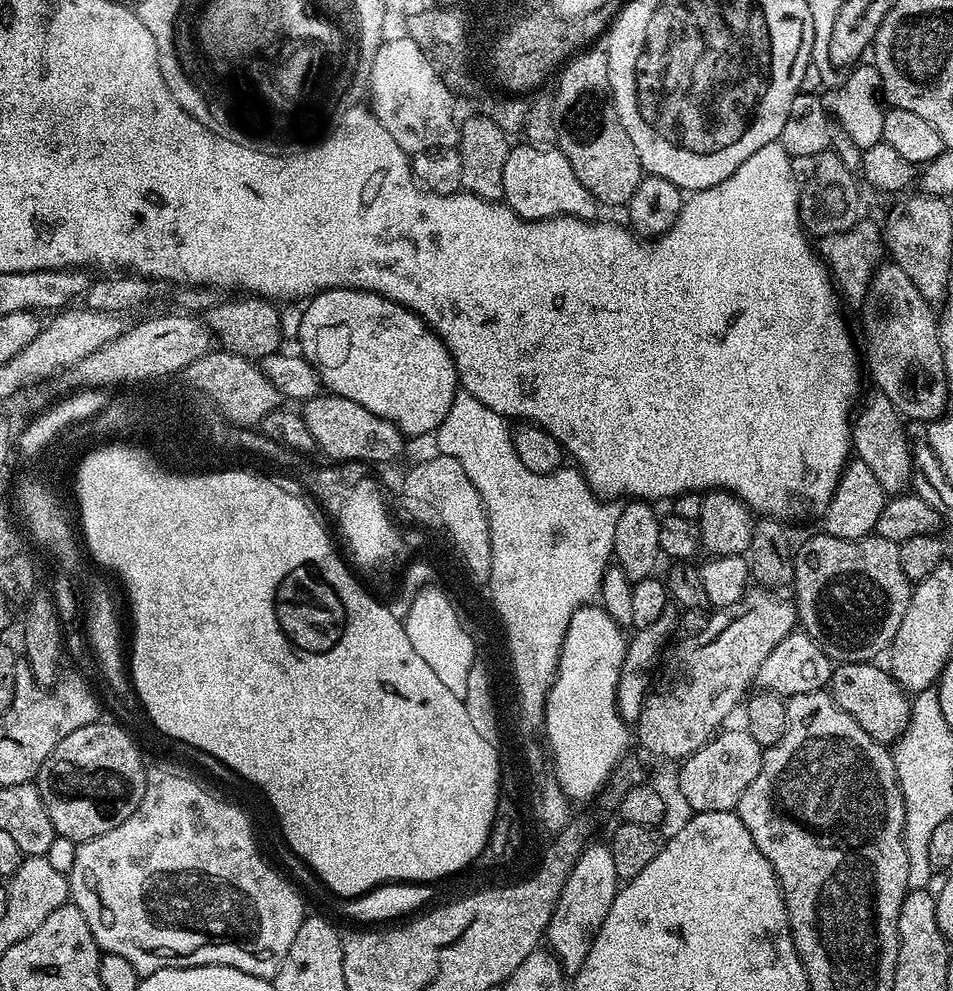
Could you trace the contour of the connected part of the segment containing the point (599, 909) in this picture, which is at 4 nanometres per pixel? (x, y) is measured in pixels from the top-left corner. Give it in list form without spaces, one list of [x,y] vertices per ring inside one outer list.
[[[589,843],[566,878],[566,886],[562,886],[562,894],[554,906],[546,933],[547,947],[565,973],[575,974],[582,962],[586,962],[586,954],[590,954],[590,946],[594,946],[594,938],[602,922],[606,922],[606,914],[610,914],[617,891],[618,877],[611,847],[607,843]]]

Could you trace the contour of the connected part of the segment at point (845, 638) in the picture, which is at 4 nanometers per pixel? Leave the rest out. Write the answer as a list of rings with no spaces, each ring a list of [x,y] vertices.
[[[877,534],[863,540],[819,535],[810,537],[797,552],[795,549],[792,560],[799,627],[833,662],[875,661],[879,652],[889,651],[912,597],[913,585],[902,574],[900,545]]]

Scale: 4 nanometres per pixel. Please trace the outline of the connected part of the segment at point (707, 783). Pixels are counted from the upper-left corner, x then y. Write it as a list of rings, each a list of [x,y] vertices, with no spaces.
[[[747,730],[723,732],[713,735],[708,743],[679,765],[680,792],[693,813],[733,811],[742,794],[746,794],[746,786],[750,786],[760,773],[764,761],[762,745],[754,742]]]

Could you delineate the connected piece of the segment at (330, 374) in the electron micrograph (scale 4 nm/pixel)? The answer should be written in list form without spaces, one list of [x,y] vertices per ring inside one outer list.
[[[330,288],[326,292],[318,292],[303,305],[303,310],[301,330],[298,337],[298,344],[301,348],[299,348],[299,351],[304,359],[316,367],[321,385],[331,395],[350,398],[350,402],[358,402],[358,406],[366,406],[366,410],[370,410],[370,414],[378,414],[378,418],[388,420],[405,437],[431,437],[435,433],[436,427],[442,422],[442,418],[446,418],[446,410],[450,410],[450,402],[454,402],[458,391],[458,381],[452,355],[448,353],[448,348],[421,316],[414,315],[409,308],[403,308],[393,300],[388,300],[385,296],[379,296],[373,292],[360,292],[356,288]]]

